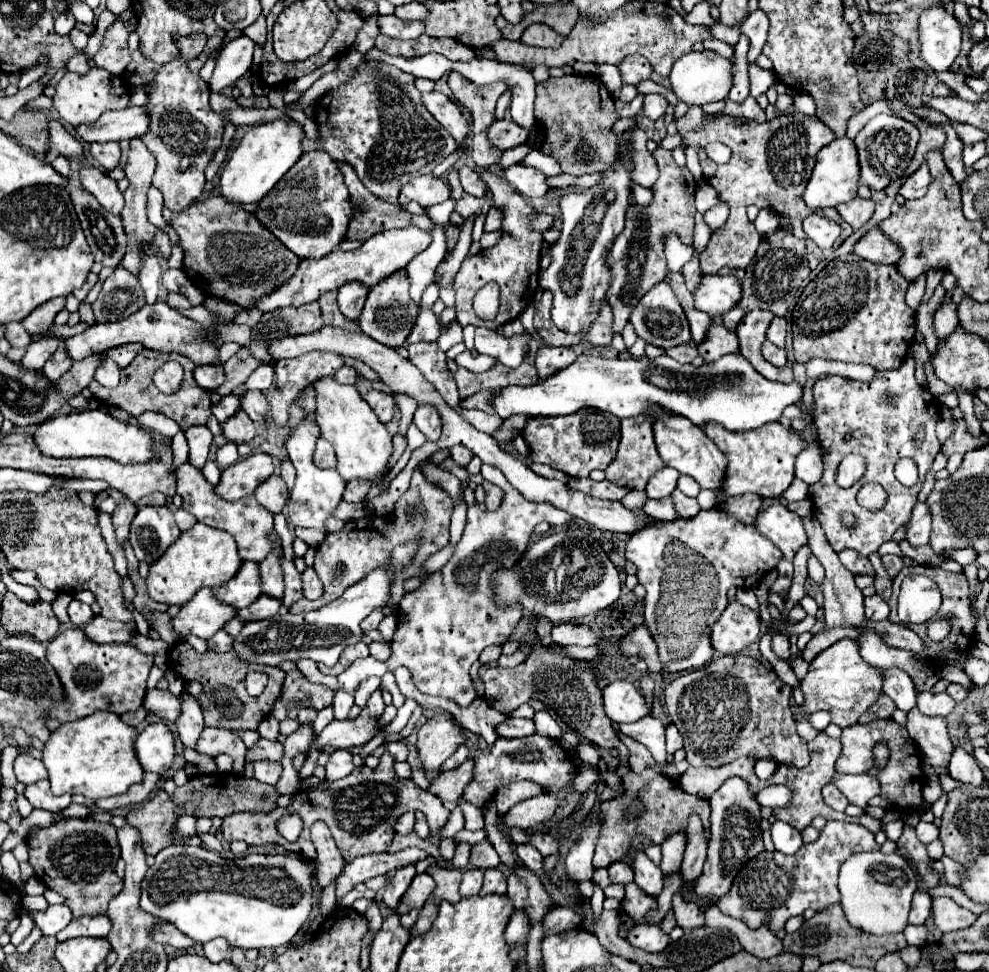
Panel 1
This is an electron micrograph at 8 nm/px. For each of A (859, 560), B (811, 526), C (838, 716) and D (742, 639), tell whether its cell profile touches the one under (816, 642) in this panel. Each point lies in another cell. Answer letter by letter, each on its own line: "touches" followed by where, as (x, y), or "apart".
A: apart
B: touches (842, 625)
C: touches (826, 648)
D: apart

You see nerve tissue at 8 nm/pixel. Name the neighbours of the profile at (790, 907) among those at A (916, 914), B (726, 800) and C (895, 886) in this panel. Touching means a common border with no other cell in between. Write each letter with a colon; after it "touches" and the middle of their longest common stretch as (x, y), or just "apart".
A: apart
B: touches (737, 874)
C: touches (841, 867)

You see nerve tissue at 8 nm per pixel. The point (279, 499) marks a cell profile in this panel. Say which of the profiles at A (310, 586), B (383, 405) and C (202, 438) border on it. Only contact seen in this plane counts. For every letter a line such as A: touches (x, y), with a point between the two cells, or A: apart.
A: apart
B: apart
C: apart

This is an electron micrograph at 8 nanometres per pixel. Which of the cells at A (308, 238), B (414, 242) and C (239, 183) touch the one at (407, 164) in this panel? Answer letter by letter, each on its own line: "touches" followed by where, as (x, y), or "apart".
A: touches (323, 150)
B: apart
C: touches (302, 143)

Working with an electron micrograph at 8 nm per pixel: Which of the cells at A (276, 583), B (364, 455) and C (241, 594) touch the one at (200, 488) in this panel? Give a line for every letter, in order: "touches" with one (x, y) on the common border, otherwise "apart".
A: touches (267, 555)
B: apart
C: touches (251, 560)

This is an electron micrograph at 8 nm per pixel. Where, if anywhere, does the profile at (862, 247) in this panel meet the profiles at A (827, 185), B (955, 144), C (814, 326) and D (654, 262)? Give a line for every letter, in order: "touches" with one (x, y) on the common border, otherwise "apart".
A: apart
B: apart
C: touches (871, 261)
D: apart

